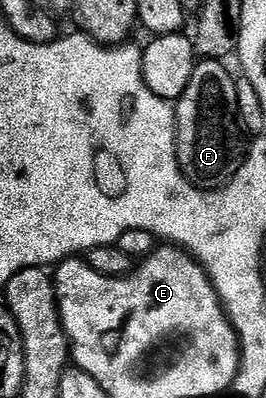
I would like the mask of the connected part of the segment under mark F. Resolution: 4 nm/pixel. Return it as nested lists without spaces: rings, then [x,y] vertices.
[[[218,60],[199,61],[192,72],[192,80],[188,80],[188,88],[184,88],[181,98],[176,103],[178,167],[182,169],[182,176],[189,185],[200,186],[203,190],[218,190],[231,185],[237,179],[248,153],[248,142],[245,142],[247,139],[238,121],[236,78],[222,66],[225,65]]]

